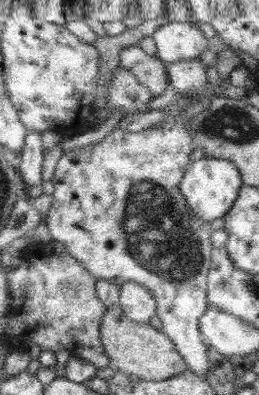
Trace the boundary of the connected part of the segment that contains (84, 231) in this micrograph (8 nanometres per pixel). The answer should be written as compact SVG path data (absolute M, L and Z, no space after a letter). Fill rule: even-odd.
M190 93L187 97L189 104L186 107L169 107L164 110L165 116L162 119L163 125L155 126L140 132L127 132L121 130L116 126L111 130L103 140L93 145L86 145L85 147L77 147L66 152L61 162L57 166L54 179L51 181L54 186L54 192L51 194L54 197L52 207L48 210L45 222L51 232L53 240L67 246L68 251L97 279L109 280L123 286L126 282L133 281L146 286L156 298L158 302L158 318L162 321L162 330L170 336L174 341L178 351L182 353L183 358L188 364L188 368L197 373L197 375L207 375L210 367L210 353L208 352L208 344L203 337L201 320L205 311L211 307L208 300L208 282L210 268L212 267L211 261L213 259L214 247L211 244L211 228L210 221L199 218L195 211L187 204L186 196L182 193L181 184L183 177L186 176L187 168L191 164L191 152L198 147L195 141L195 133L191 131L191 122L193 117L187 118L184 116L184 110L195 104L199 107L199 101L195 101L196 93Z

